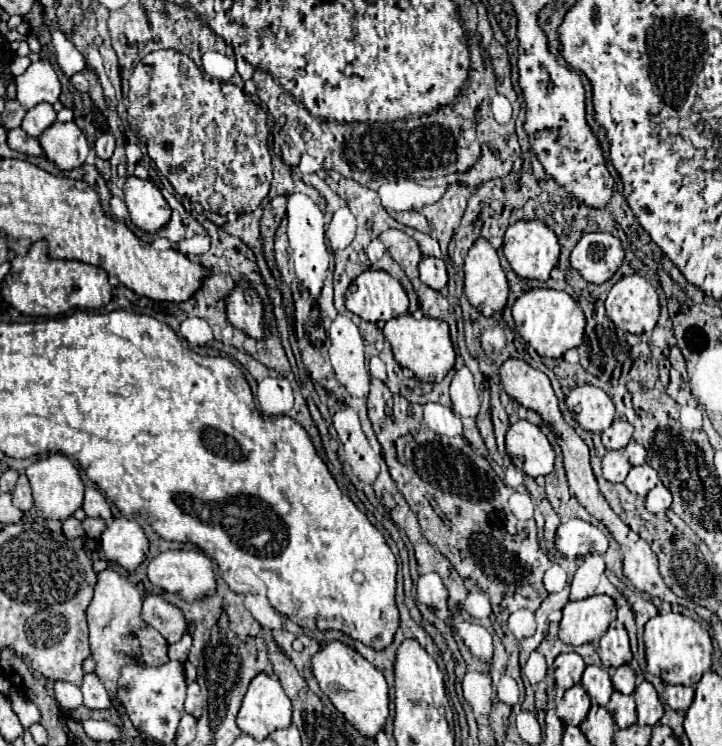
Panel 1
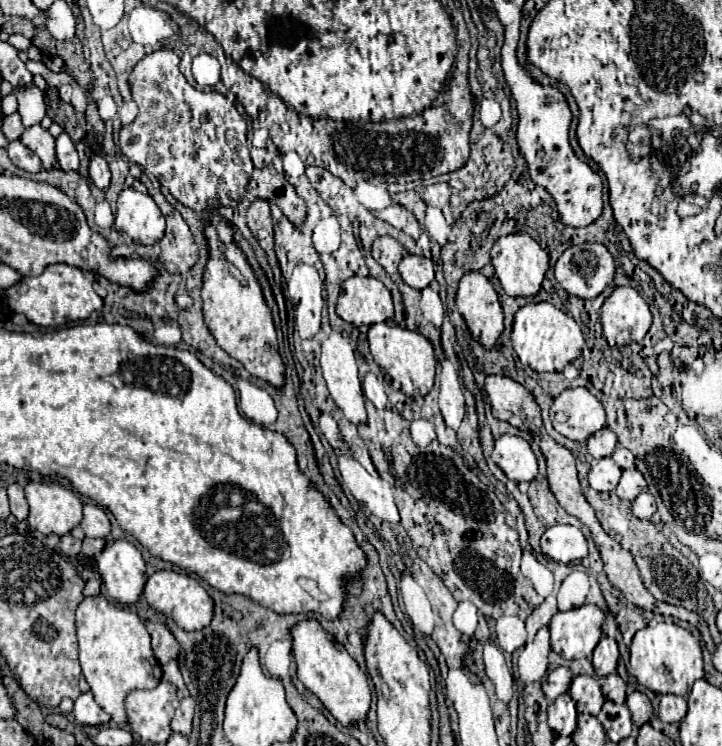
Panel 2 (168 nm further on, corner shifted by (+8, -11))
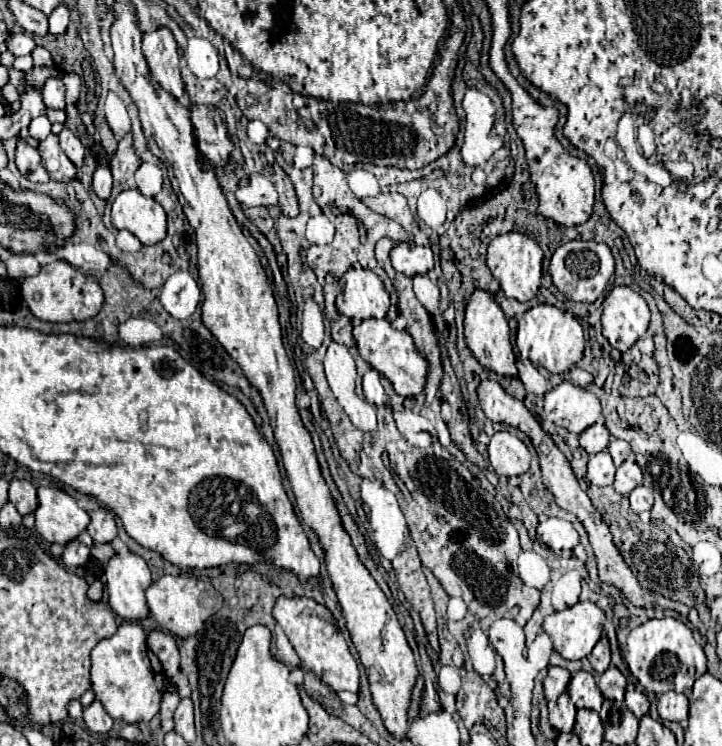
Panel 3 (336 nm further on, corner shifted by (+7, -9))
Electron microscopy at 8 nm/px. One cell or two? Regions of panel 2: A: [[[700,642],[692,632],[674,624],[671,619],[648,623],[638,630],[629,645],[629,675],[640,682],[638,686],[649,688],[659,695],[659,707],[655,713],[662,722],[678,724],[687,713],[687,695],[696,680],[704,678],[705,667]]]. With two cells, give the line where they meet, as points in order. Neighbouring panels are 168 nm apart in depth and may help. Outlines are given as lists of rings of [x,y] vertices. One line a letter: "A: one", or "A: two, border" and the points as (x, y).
A: two, border (659, 695), (674, 693), (686, 697)

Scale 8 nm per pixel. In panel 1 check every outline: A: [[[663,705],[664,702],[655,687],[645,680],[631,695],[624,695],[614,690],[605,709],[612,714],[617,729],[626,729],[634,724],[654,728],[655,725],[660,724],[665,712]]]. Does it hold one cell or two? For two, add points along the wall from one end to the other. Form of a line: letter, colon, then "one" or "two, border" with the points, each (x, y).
A: two, border (633, 694), (635, 709), (637, 723)

